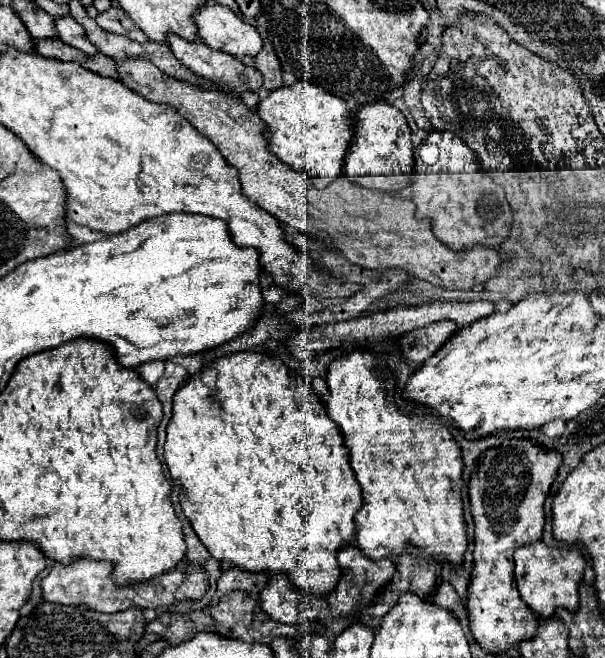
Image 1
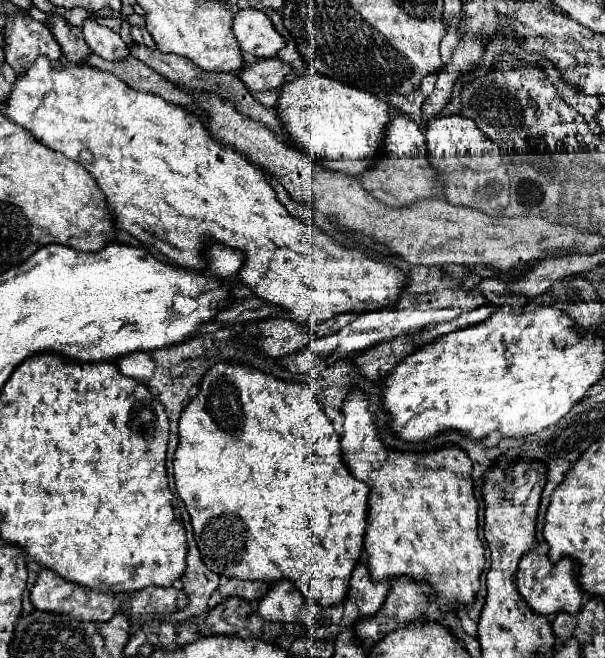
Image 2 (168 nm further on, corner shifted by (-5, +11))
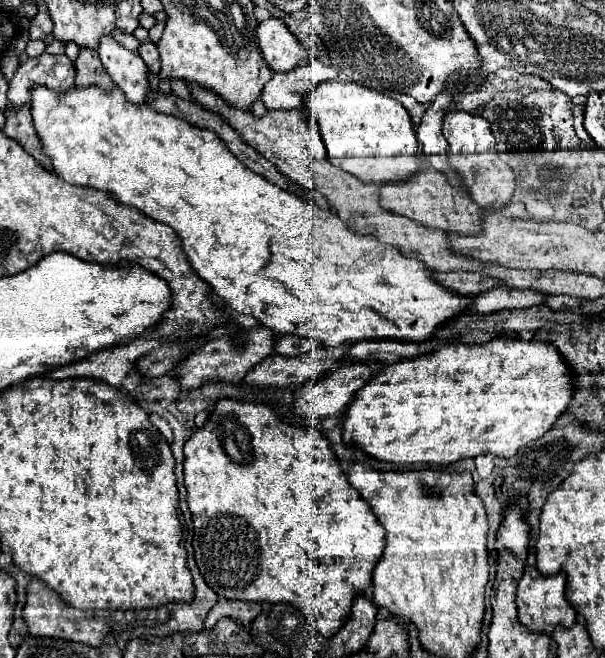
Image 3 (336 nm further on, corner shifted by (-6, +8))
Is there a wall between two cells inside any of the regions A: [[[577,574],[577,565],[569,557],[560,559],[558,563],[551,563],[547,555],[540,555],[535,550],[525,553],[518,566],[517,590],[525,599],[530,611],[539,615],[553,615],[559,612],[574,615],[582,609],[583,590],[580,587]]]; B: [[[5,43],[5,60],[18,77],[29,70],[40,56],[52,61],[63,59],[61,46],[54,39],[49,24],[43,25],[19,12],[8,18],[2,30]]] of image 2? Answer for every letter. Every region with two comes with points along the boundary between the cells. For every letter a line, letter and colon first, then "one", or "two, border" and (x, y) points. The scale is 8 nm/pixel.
A: one
B: one

